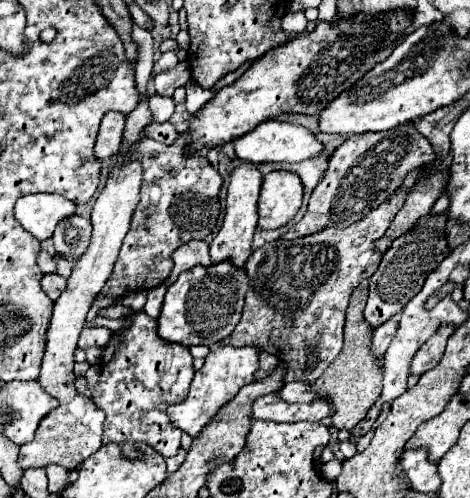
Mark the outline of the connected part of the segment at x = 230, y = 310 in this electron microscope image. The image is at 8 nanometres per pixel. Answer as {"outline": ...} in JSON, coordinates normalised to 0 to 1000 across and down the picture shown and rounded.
{"outline":[[[494,530],[409,538],[409,546],[391,546],[391,554],[383,554],[357,578],[345,627],[336,635],[336,675],[353,687],[387,695],[417,695],[417,691],[455,695],[468,683],[485,679],[502,659],[502,651],[511,647],[523,586],[528,586],[523,546],[494,538]]]}

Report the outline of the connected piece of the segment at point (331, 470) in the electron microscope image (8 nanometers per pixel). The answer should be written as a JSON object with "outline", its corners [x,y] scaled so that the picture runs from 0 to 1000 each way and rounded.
{"outline":[[[711,918],[704,926],[683,936],[687,960],[698,966],[711,966],[728,942],[728,922]]]}

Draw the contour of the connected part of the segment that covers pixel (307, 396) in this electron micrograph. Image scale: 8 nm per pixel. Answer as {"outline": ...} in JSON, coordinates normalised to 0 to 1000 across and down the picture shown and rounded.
{"outline":[[[613,767],[613,771],[604,771],[604,779],[591,791],[613,807],[664,807],[664,803],[672,803],[672,787],[664,787],[660,771],[651,771],[651,767]]]}

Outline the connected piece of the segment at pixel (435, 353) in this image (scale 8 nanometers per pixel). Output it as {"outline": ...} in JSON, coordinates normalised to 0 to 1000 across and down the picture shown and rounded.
{"outline":[[[940,651],[928,663],[928,671],[881,715],[881,723],[877,723],[877,751],[902,751],[902,747],[919,743],[940,723],[949,687],[953,687],[953,679],[962,671],[966,671],[966,655],[962,651]]]}

